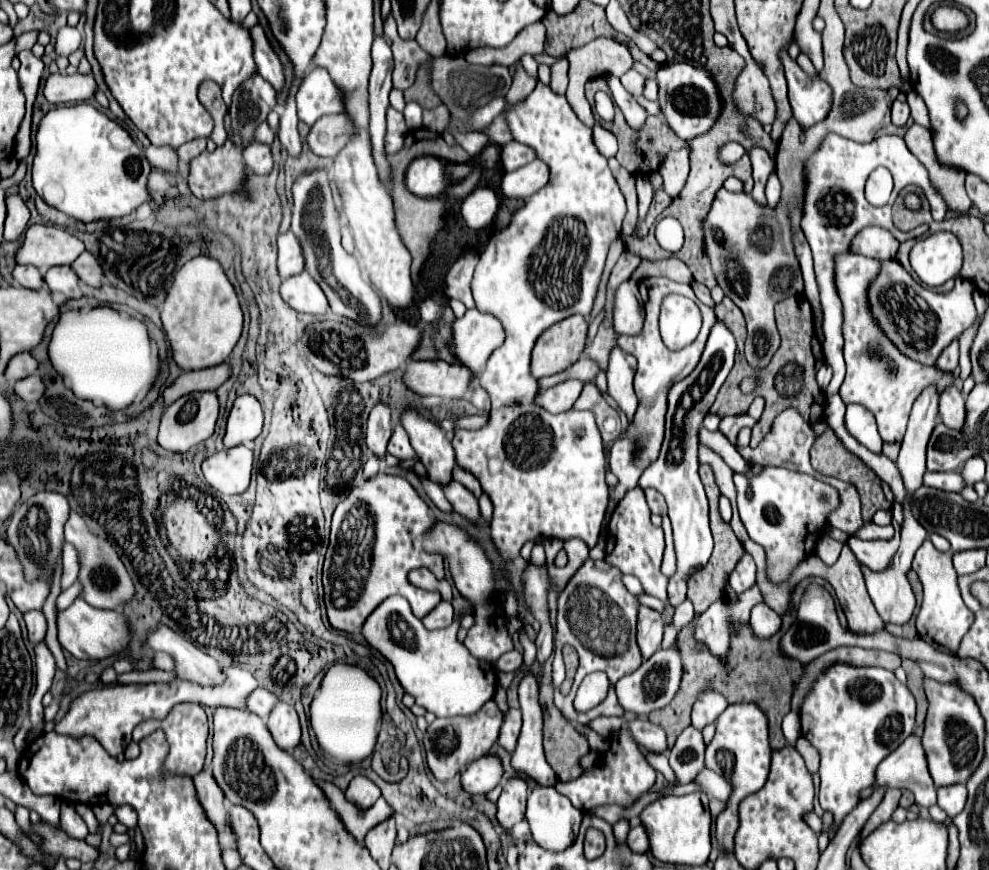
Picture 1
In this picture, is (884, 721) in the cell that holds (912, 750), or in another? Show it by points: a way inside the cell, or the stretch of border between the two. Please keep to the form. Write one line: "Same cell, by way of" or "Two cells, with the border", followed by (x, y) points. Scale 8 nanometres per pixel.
Two cells, with the border (873, 788), (875, 783), (875, 772), (878, 768), (878, 765), (890, 753), (892, 753), (892, 751), (895, 751), (911, 734), (915, 732)

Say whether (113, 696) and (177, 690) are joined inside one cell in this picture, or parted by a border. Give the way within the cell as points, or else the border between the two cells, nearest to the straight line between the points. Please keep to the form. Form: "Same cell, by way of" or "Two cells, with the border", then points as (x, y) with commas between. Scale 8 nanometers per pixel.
Same cell, by way of (146, 703)

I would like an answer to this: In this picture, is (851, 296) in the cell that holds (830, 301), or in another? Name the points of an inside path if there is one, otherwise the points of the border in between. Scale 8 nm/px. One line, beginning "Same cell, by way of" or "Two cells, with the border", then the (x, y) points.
Two cells, with the border (844, 380), (844, 338), (842, 337), (843, 313), (841, 297), (838, 297), (837, 285), (834, 283), (834, 261), (836, 260), (837, 256), (849, 252)

